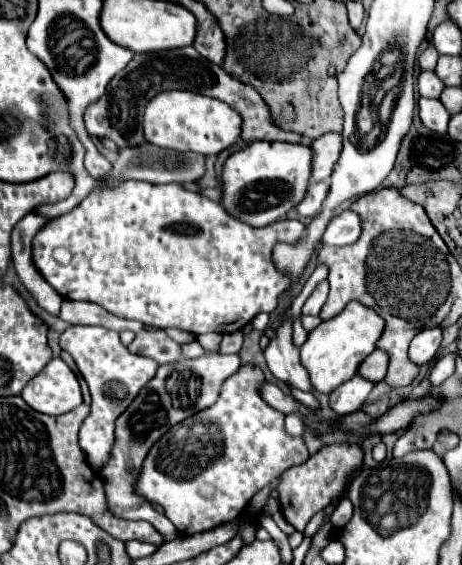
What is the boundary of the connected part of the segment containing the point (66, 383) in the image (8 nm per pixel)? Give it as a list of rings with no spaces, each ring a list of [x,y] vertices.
[[[56,357],[26,385],[22,399],[34,411],[62,415],[82,403],[82,393],[72,369],[60,357]]]

